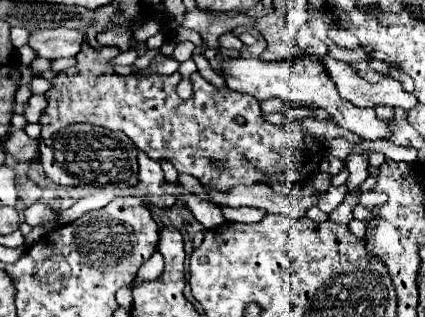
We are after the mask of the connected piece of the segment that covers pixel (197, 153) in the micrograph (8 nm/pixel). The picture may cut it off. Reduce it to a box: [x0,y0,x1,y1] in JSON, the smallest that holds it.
[39,37,325,189]

